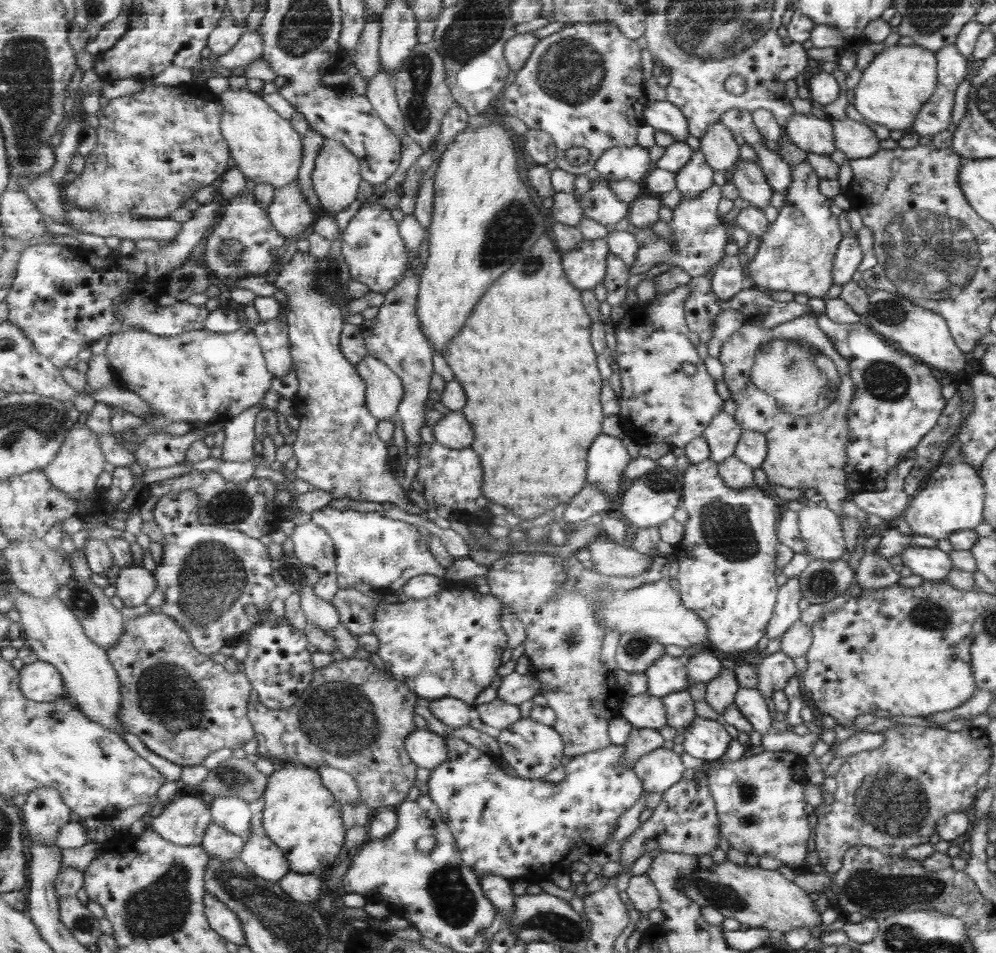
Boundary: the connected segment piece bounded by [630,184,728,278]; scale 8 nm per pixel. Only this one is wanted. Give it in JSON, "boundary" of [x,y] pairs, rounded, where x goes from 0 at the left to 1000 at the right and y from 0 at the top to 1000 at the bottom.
{"boundary":[[[715,193],[711,199],[705,199],[701,204],[703,208],[687,207],[685,214],[676,220],[674,237],[677,244],[675,244],[675,251],[658,246],[657,249],[649,252],[641,264],[638,279],[633,280],[634,286],[637,289],[651,288],[657,279],[669,276],[672,281],[685,281],[695,292],[710,291],[713,285],[716,288],[730,269],[727,265],[727,259],[731,256],[731,246],[729,246],[727,233],[721,227],[721,212],[725,207],[723,200],[724,195]]]}

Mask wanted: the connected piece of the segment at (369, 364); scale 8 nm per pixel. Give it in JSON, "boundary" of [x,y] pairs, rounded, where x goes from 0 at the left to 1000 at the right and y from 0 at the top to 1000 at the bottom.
{"boundary":[[[371,373],[358,383],[370,403],[370,428],[382,442],[396,441],[403,431],[409,407],[407,399],[386,378]]]}

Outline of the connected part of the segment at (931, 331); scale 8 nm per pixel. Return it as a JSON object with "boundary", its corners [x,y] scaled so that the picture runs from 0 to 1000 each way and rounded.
{"boundary":[[[879,303],[873,308],[872,323],[866,338],[873,340],[873,344],[880,346],[890,359],[924,377],[936,387],[960,392],[970,384],[970,370],[960,363],[950,336],[941,328],[917,319],[909,312],[901,311],[900,307]]]}

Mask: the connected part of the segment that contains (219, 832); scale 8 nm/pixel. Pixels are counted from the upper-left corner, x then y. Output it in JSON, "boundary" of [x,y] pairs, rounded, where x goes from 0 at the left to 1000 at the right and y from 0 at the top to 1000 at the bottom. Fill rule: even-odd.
{"boundary":[[[214,864],[209,869],[206,884],[203,887],[212,898],[217,898],[219,902],[233,905],[243,898],[245,890],[247,890],[247,879]]]}

